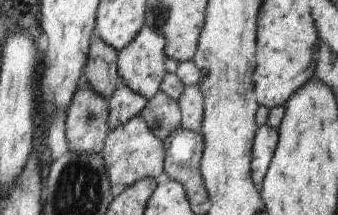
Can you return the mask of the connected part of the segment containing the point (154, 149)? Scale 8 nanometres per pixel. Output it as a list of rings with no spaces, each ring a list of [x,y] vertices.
[[[140,115],[131,118],[121,127],[111,129],[101,153],[105,160],[107,177],[111,182],[112,196],[119,196],[125,188],[135,184],[141,178],[156,178],[164,172],[165,150],[161,141],[149,128],[149,124]]]

